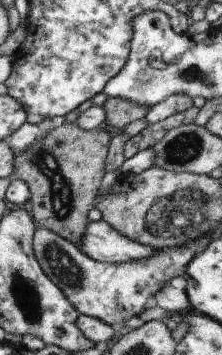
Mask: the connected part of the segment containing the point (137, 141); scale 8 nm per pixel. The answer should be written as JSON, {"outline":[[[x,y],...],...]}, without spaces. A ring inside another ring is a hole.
{"outline":[[[192,105],[183,113],[175,114],[157,123],[149,123],[143,131],[129,138],[125,146],[125,155],[127,158],[132,158],[144,148],[154,148],[173,128],[192,124],[198,112],[200,108]]]}

